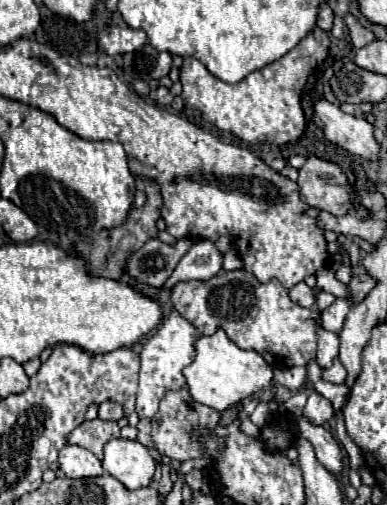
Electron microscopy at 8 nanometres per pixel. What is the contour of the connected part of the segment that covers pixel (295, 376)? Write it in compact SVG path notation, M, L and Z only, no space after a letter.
M278 367L274 369L274 381L296 391L306 381L306 367Z

